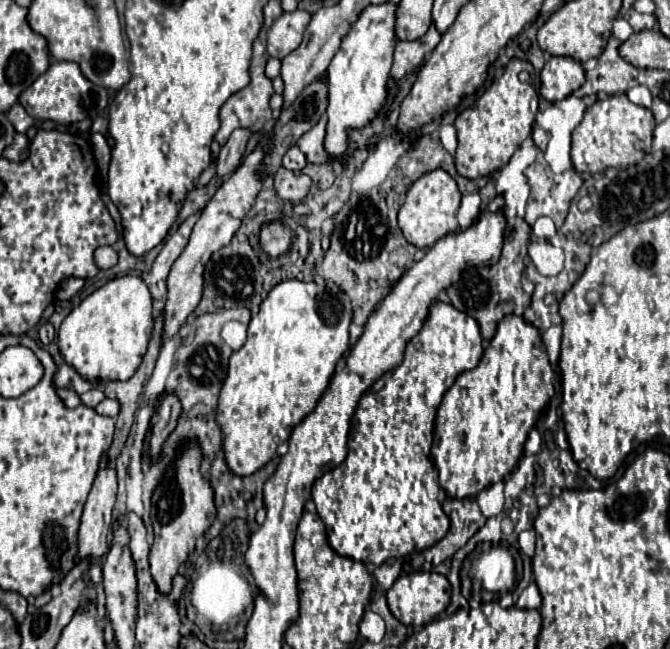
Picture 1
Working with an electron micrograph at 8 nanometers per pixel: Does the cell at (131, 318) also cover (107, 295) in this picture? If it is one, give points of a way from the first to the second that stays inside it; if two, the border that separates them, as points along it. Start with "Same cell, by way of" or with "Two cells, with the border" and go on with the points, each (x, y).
Same cell, by way of (117, 305)

